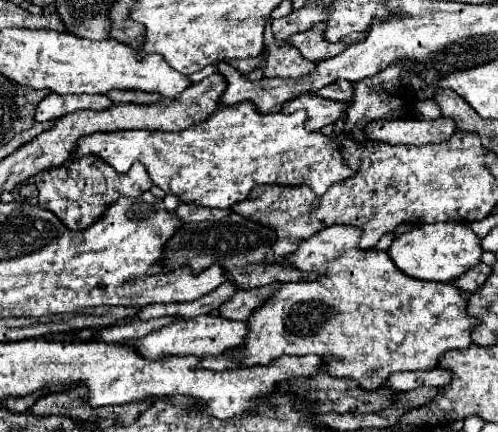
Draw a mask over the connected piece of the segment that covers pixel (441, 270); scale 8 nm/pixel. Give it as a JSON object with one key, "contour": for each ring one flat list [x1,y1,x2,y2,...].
{"contour":[[438,222,438,224,420,224,410,232,396,236,388,248,388,256,398,270,406,276,426,282,452,282,466,270,480,264,482,248,480,238,466,226,458,222]]}

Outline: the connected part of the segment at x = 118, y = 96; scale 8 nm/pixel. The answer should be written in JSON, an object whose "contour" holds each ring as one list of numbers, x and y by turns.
{"contour":[[110,90,106,92,106,96,112,102,134,102,134,104,152,104,158,100,158,94,142,90]]}

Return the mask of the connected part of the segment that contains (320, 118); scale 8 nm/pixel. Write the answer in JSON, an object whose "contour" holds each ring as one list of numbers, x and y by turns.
{"contour":[[300,94,292,100,288,100,280,112,282,114,292,114,296,110,306,110,308,112,308,118,306,118,306,130,312,130,312,132,318,132,320,128,328,126,328,124,334,124,342,110,348,108,348,106,342,106,340,102,330,102,330,100,324,100,320,96,314,96,314,94]]}

